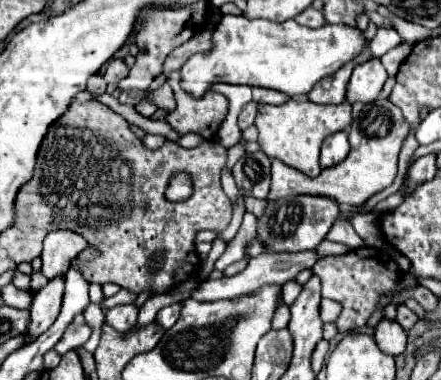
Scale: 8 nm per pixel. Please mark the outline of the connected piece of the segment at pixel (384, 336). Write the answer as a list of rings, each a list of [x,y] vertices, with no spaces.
[[[381,319],[379,325],[375,327],[375,343],[377,347],[391,355],[391,357],[397,357],[405,351],[407,347],[407,333],[403,331],[403,327],[397,323],[397,321],[387,321],[387,319]]]

